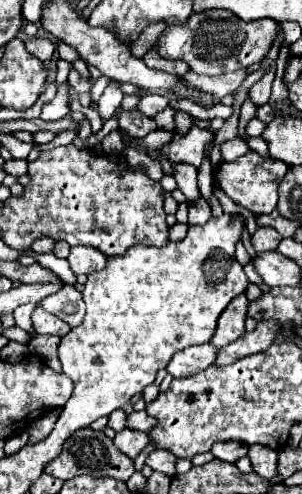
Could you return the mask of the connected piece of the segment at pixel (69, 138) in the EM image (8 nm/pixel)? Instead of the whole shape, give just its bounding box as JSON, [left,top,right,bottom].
[34,131,78,153]

